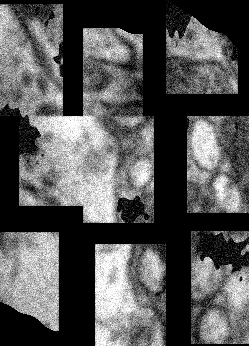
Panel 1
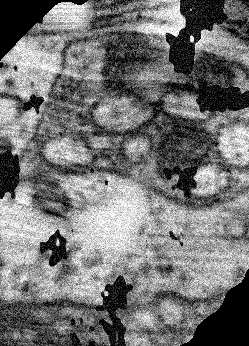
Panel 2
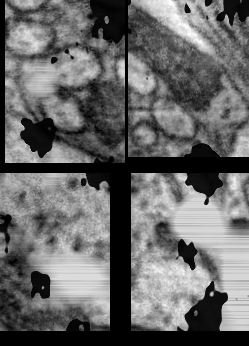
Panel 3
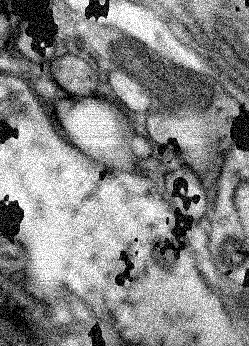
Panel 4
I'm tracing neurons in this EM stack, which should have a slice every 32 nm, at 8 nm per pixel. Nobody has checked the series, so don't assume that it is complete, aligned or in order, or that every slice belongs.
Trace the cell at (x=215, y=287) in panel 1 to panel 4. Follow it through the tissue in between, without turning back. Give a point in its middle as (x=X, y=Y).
(x=74, y=75)

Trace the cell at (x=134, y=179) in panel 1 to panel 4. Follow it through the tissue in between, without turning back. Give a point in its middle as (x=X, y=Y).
(x=141, y=147)

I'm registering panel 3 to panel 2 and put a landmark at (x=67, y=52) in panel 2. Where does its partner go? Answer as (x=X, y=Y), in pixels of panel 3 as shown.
(x=246, y=117)

